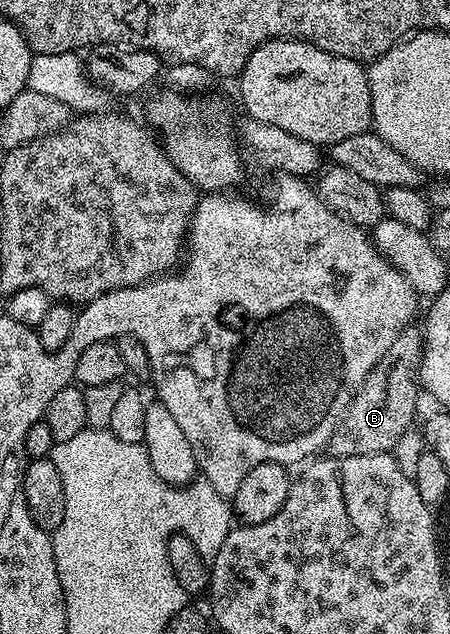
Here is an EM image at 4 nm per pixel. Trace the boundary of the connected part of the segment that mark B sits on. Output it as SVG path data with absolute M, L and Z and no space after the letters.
M417 325L405 327L400 337L392 341L388 353L384 353L372 373L368 373L364 385L360 385L350 408L346 410L345 417L332 433L328 444L331 456L343 459L393 452L400 437L404 437L404 433L415 426L414 414L418 411L418 395L420 396L420 380L416 368L422 361L423 342L423 328Z

